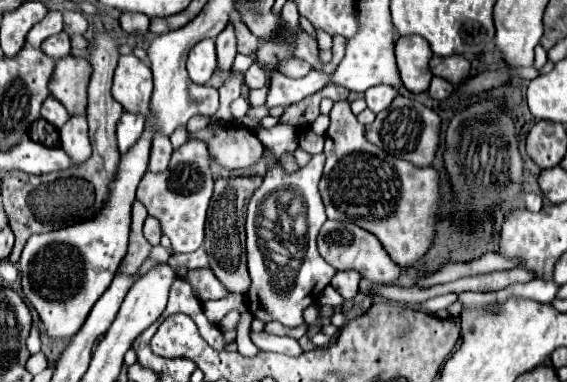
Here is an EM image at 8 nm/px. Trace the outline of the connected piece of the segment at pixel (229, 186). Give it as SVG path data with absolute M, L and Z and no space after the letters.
M252 175L252 177L230 177L230 179L218 179L214 187L214 195L210 201L208 209L208 221L206 221L206 241L204 249L210 257L210 269L222 281L222 285L230 293L248 293L250 289L250 275L246 267L246 233L244 233L244 223L246 223L246 205L252 197L252 193L260 187L262 177Z

